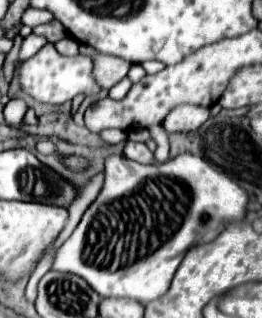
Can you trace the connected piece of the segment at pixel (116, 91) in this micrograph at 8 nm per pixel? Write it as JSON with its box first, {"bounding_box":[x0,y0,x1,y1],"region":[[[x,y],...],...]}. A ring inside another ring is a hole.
{"bounding_box":[109,78,132,100],"region":[[[128,78],[120,80],[112,90],[109,90],[109,97],[114,100],[122,100],[128,94],[130,86],[132,86],[132,82]]]}

